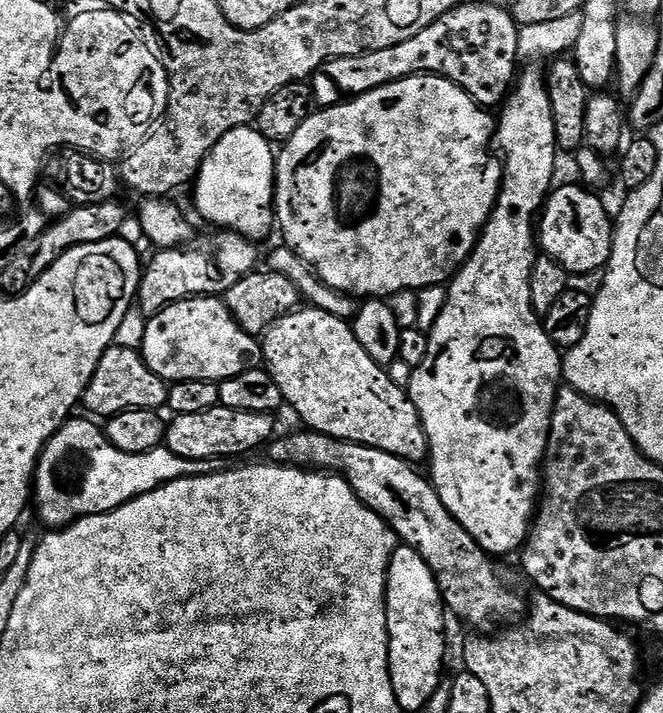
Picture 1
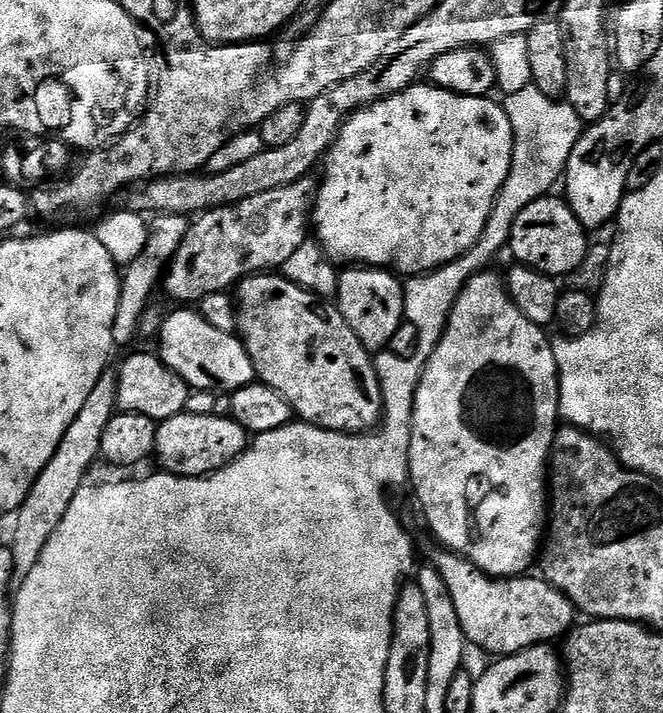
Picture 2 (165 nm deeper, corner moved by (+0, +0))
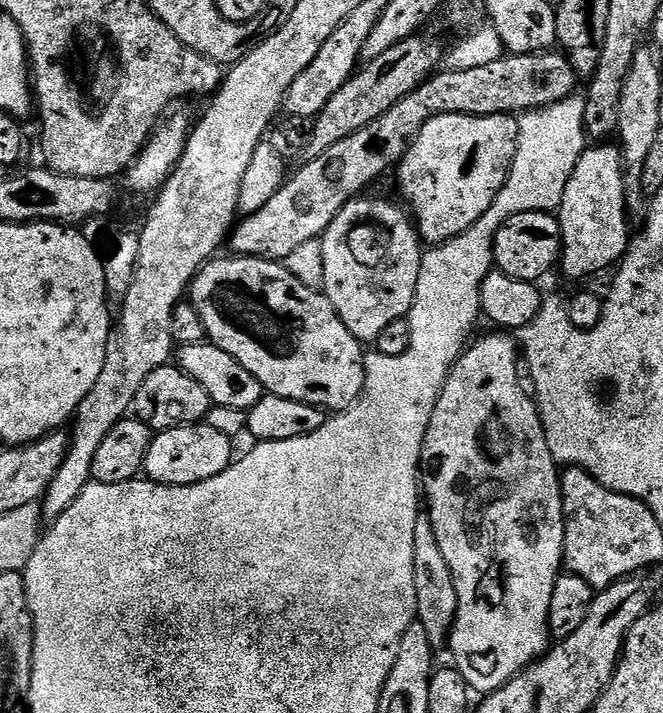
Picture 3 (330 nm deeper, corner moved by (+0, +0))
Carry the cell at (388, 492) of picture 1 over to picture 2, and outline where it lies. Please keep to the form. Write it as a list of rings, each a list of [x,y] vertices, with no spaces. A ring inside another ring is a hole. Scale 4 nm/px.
[[[439,550],[430,560],[431,567],[442,574],[454,598],[458,610],[458,622],[462,622],[464,636],[469,645],[493,652],[493,657],[513,656],[539,644],[551,645],[552,640],[567,637],[577,623],[578,609],[553,584],[539,575],[525,574],[511,578],[493,578],[474,566],[465,556]]]

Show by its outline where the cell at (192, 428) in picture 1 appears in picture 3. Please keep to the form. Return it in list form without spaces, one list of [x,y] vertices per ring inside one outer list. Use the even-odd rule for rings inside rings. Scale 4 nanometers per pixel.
[[[207,422],[157,431],[146,454],[143,475],[156,484],[194,486],[198,482],[206,482],[206,478],[214,478],[232,465],[232,444],[233,437],[214,430],[214,426]]]

